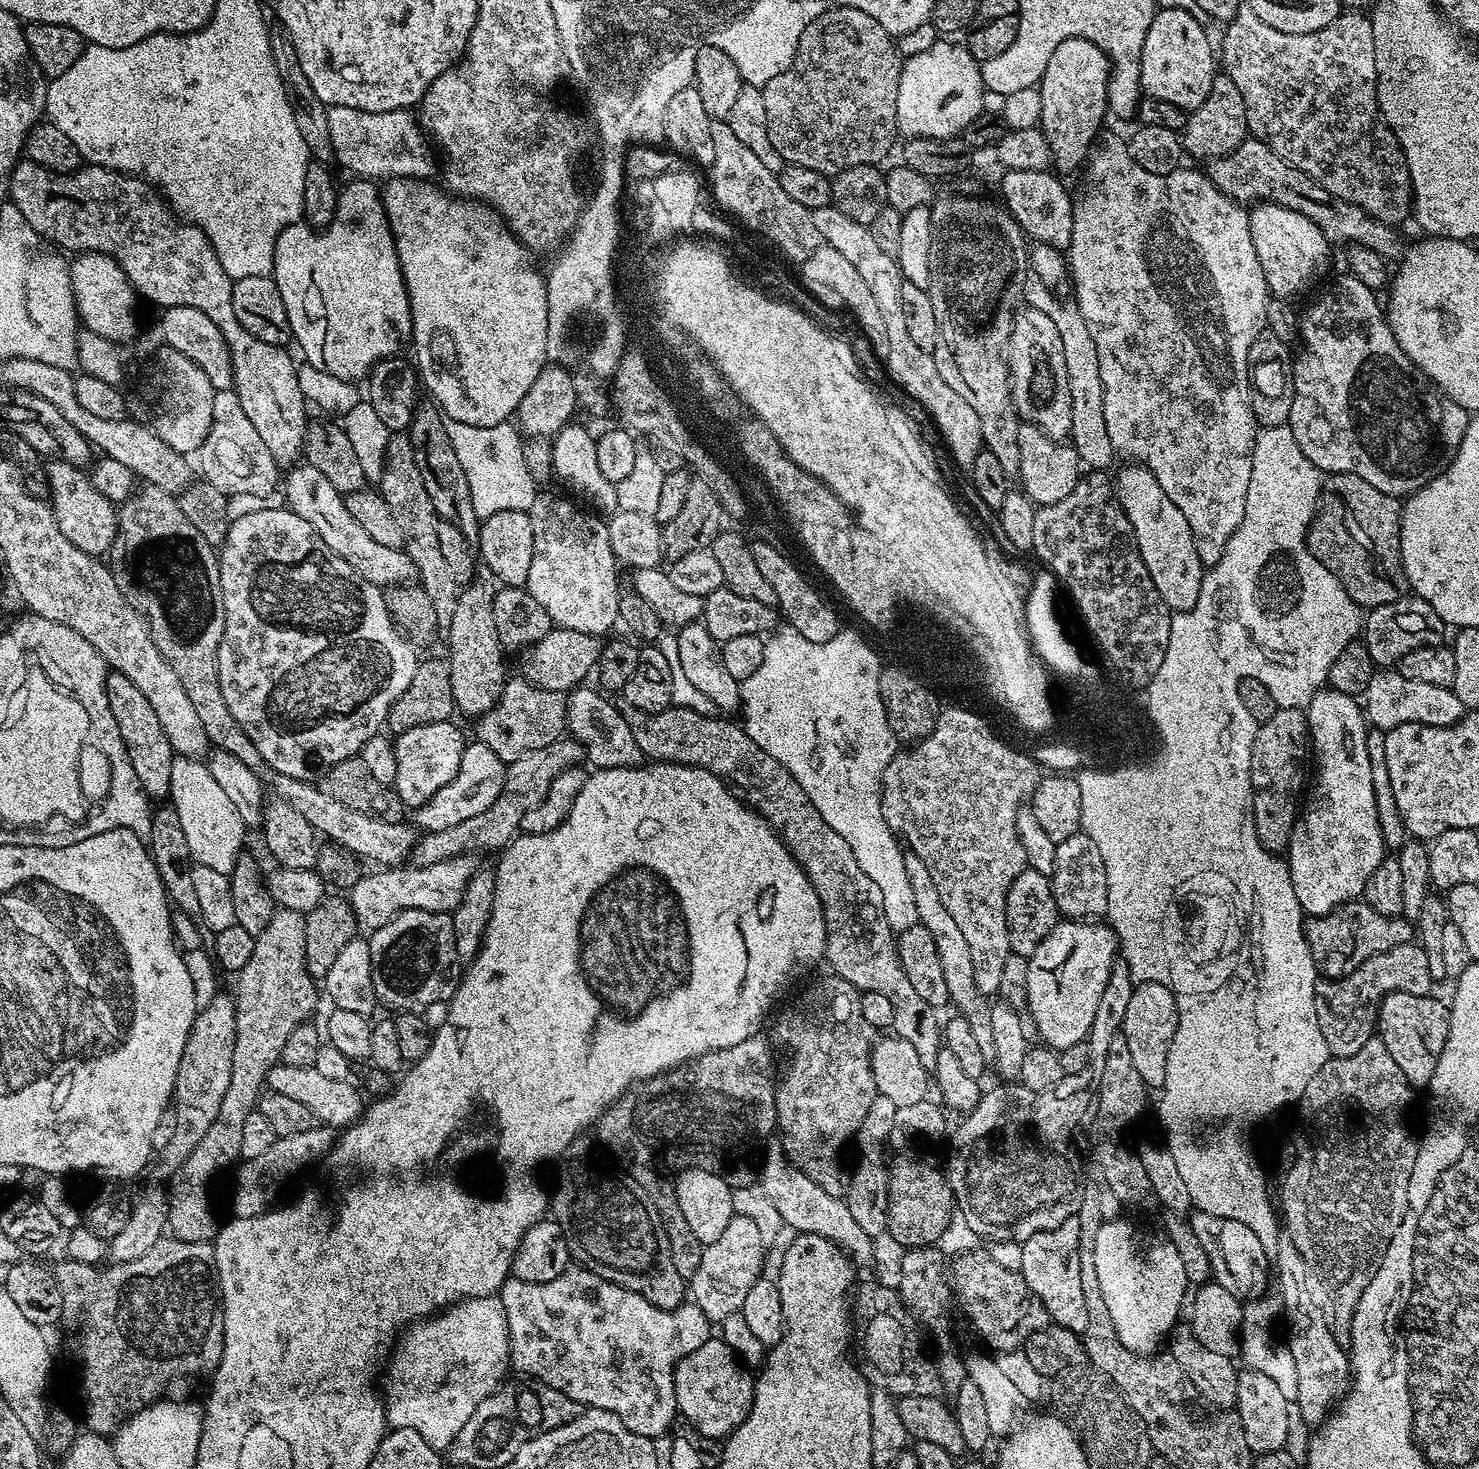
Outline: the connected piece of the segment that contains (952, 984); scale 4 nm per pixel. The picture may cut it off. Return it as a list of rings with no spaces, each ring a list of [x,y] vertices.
[[[911,854],[905,855],[904,861],[912,870],[916,868],[916,872],[910,874],[910,886],[914,889],[914,906],[918,906],[920,925],[930,930],[931,937],[934,938],[939,961],[942,964],[942,975],[949,990],[949,1001],[953,1005],[956,1003],[955,1011],[962,1018],[966,1018],[966,1022],[970,1022],[970,1030],[976,1035],[985,1061],[992,1062],[994,1061],[994,1033],[990,1031],[990,1000],[982,994],[978,982],[974,982],[974,958],[970,954],[970,946],[966,943],[958,922],[954,922],[954,917],[946,910],[946,906],[942,906],[942,894],[938,894],[938,886],[934,886],[934,878],[926,862],[918,858],[916,866],[912,866],[914,855]]]

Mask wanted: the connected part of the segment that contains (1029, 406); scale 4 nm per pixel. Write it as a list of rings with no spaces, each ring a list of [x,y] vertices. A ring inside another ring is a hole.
[[[1035,306],[1026,307],[1021,307],[1013,318],[1012,333],[1006,349],[1008,375],[1012,377],[1012,401],[1023,423],[1038,426],[1050,439],[1064,442],[1071,437],[1072,418],[1070,382],[1066,378],[1066,353],[1062,351],[1062,338],[1058,334],[1058,326],[1054,326],[1054,322],[1050,322],[1042,310]]]

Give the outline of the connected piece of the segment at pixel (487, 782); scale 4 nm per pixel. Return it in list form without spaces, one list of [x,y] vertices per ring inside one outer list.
[[[477,740],[467,743],[464,747],[462,762],[459,763],[458,774],[444,788],[440,788],[422,807],[413,811],[413,823],[421,831],[427,833],[441,832],[458,822],[466,822],[466,819],[482,814],[501,793],[505,770],[505,762],[486,744]]]

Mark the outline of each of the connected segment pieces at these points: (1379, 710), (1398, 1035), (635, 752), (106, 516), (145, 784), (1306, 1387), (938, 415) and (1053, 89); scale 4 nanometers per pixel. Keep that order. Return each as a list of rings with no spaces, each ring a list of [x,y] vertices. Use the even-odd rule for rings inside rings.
[[[1399,670],[1373,671],[1362,697],[1362,707],[1369,725],[1373,729],[1383,730],[1402,726],[1406,722],[1444,726],[1444,722],[1434,720],[1442,718],[1438,714],[1454,714],[1456,720],[1462,715],[1458,698],[1452,693],[1451,688],[1430,686],[1426,682],[1410,682],[1410,678],[1402,678]]]
[[[1395,991],[1394,994],[1387,995],[1380,1004],[1381,1008],[1388,1008],[1388,1024],[1396,1024],[1396,1028],[1388,1032],[1388,1040],[1382,1040],[1383,1044],[1392,1044],[1392,1040],[1396,1040],[1392,1048],[1400,1048],[1400,1044],[1416,1044],[1416,1060],[1408,1056],[1408,1064],[1399,1068],[1414,1088],[1431,1085],[1437,1059],[1449,1036],[1451,1009],[1445,1001],[1443,1003],[1434,997],[1432,994],[1424,996]]]
[[[579,686],[567,693],[568,723],[567,731],[571,739],[584,747],[587,763],[592,763],[593,769],[602,768],[635,768],[645,759],[642,750],[638,750],[638,742],[634,742],[634,734],[630,734],[630,726],[626,726],[626,718],[622,718],[619,707],[611,704],[607,695],[601,694],[595,687]]]
[[[53,459],[47,461],[46,472],[47,468],[48,488],[52,491],[50,503],[54,518],[58,522],[58,530],[62,530],[62,534],[66,534],[66,538],[74,542],[78,550],[97,558],[103,557],[112,549],[116,537],[117,505],[112,504],[106,494],[98,494],[98,490],[94,490],[85,469]]]
[[[109,671],[106,678],[107,715],[111,723],[120,731],[122,742],[126,746],[126,754],[130,758],[130,766],[134,766],[134,774],[138,774],[138,782],[142,790],[153,801],[165,799],[171,790],[171,764],[174,757],[166,733],[154,715],[154,706],[143,696],[142,690],[130,682],[121,672]]]
[[[1287,1234],[1281,1235],[1277,1240],[1274,1259],[1276,1259],[1276,1280],[1280,1283],[1278,1295],[1282,1305],[1282,1320],[1283,1323],[1288,1323],[1286,1346],[1294,1358],[1294,1367],[1298,1373],[1298,1390],[1294,1397],[1294,1404],[1295,1407],[1296,1404],[1300,1407],[1301,1418],[1306,1423],[1316,1426],[1329,1415],[1330,1409],[1347,1393],[1350,1387],[1348,1353],[1342,1347],[1341,1341],[1336,1339],[1333,1325],[1330,1323],[1334,1316],[1332,1295],[1328,1293],[1326,1286],[1310,1266],[1310,1262],[1306,1262],[1306,1258],[1302,1258],[1302,1254],[1298,1254],[1294,1242]]]
[[[888,318],[886,330],[889,331],[892,339],[892,353],[886,361],[886,367],[892,375],[893,382],[900,384],[902,391],[909,392],[932,415],[932,420],[936,423],[936,428],[940,431],[940,436],[944,439],[953,462],[961,464],[964,470],[971,469],[978,454],[984,448],[982,422],[978,420],[978,414],[974,414],[974,409],[967,404],[966,398],[960,397],[957,392],[950,390],[950,386],[946,386],[942,374],[938,374],[938,366],[931,352],[918,350],[918,346],[910,342],[903,324]]]
[[[1066,38],[1066,42],[1058,42],[1058,46],[1054,46],[1054,54],[1050,54],[1046,70],[1038,85],[1041,94],[1041,116],[1038,127],[1050,146],[1052,168],[1057,173],[1072,172],[1079,164],[1081,167],[1087,161],[1088,152],[1101,133],[1100,123],[1108,112],[1108,82],[1111,79],[1112,63],[1109,62],[1105,52],[1094,46],[1094,42],[1086,38]]]

